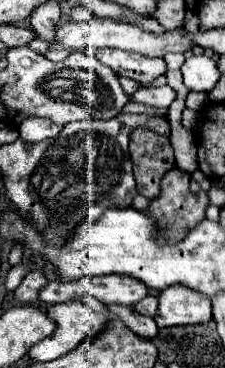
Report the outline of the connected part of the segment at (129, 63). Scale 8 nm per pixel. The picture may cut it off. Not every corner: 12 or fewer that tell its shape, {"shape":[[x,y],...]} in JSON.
{"shape":[[97,50],[95,58],[117,76],[153,82],[165,74],[163,58],[127,50]]}

